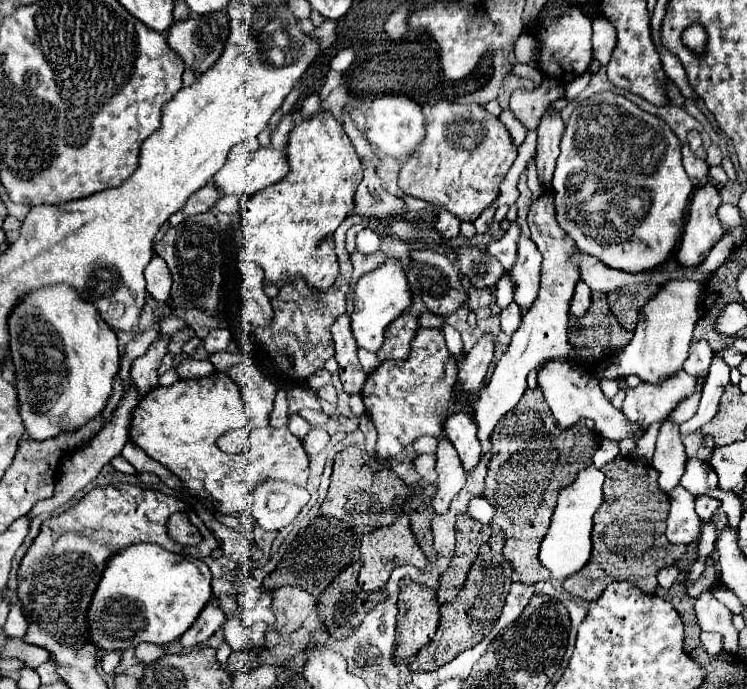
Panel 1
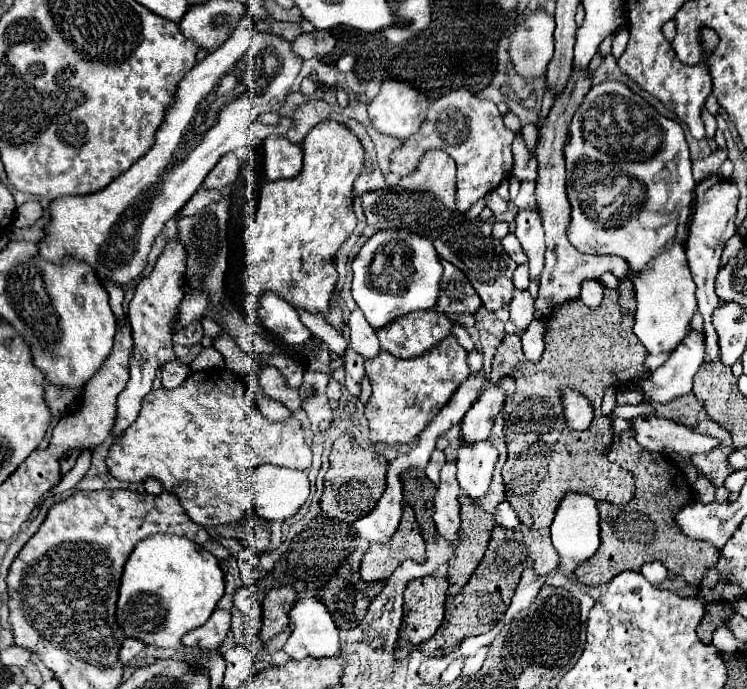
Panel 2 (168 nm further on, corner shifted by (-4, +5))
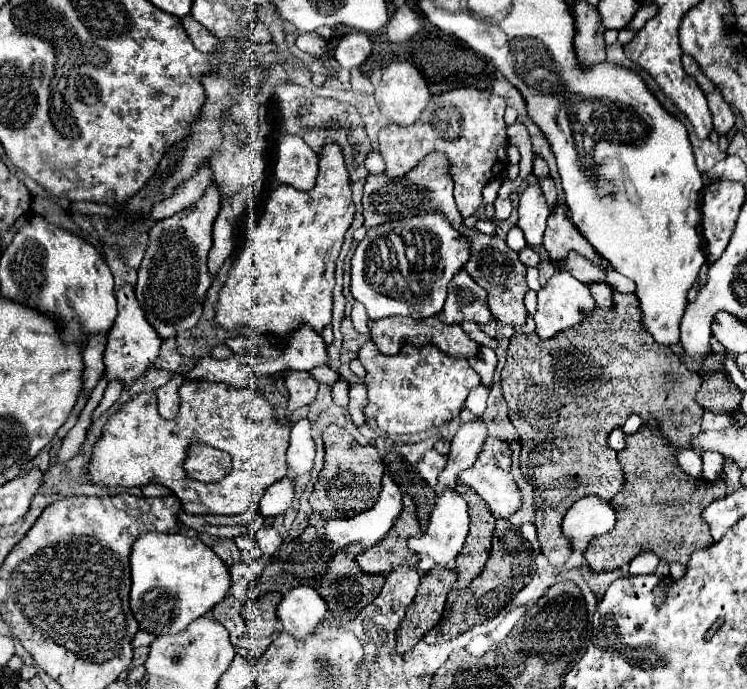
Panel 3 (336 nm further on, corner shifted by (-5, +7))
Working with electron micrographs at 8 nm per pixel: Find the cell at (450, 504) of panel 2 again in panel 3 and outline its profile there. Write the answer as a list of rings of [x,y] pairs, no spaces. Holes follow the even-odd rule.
[[[445,490],[439,498],[437,498],[437,504],[429,516],[429,526],[427,526],[427,532],[421,536],[421,538],[413,538],[407,542],[407,546],[413,550],[413,552],[425,552],[429,554],[435,564],[439,566],[447,566],[451,560],[455,560],[455,556],[461,552],[463,548],[463,542],[467,538],[467,532],[469,532],[469,516],[467,516],[467,504],[465,500],[461,498],[459,492],[455,490]]]

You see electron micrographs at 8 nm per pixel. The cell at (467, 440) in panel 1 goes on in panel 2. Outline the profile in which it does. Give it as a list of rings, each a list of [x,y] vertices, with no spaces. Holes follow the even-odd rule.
[[[460,442],[458,446],[458,482],[460,488],[470,498],[480,498],[486,494],[492,472],[498,460],[498,450],[490,442],[476,442],[468,446]]]

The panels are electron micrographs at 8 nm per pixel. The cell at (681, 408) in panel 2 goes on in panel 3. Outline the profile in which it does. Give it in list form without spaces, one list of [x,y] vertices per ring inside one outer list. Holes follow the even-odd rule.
[[[613,294],[613,308],[595,308],[581,324],[557,332],[549,340],[541,340],[537,334],[515,332],[509,340],[507,364],[501,372],[501,388],[509,406],[509,418],[521,436],[521,468],[531,476],[535,486],[537,508],[557,508],[557,528],[549,528],[549,540],[545,542],[545,556],[553,566],[563,566],[571,556],[571,542],[561,532],[565,512],[587,494],[611,500],[625,480],[623,470],[617,464],[617,452],[609,446],[607,436],[621,426],[631,414],[641,416],[643,424],[651,418],[659,422],[663,436],[675,446],[691,450],[691,440],[701,432],[703,408],[695,402],[695,394],[701,388],[701,378],[691,374],[679,356],[665,348],[641,328],[641,308],[635,294]]]

